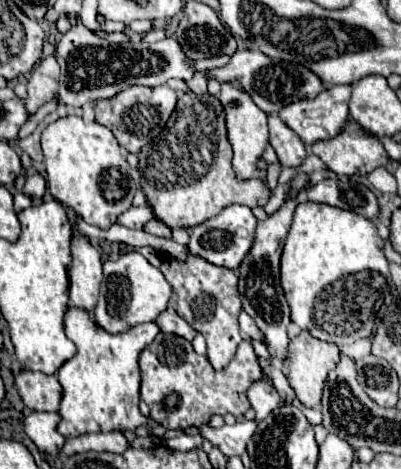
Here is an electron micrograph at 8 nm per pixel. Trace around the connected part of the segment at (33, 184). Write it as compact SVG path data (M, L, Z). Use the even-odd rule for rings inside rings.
M40 173L30 175L30 177L26 179L26 185L24 185L22 193L24 193L26 197L42 197L42 195L46 193L46 181L44 181L44 177L42 177Z

